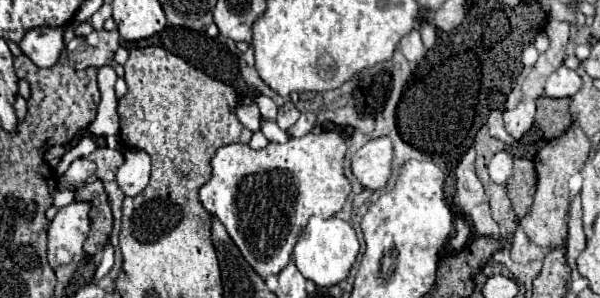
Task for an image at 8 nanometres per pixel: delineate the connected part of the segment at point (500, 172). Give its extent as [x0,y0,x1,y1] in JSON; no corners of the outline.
[488,151,513,184]

